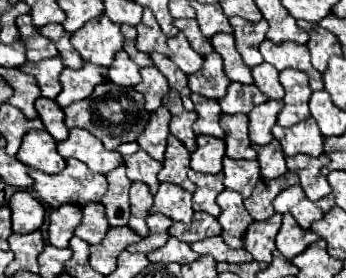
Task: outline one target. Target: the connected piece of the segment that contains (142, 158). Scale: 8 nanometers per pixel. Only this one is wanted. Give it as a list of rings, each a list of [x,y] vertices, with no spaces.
[[[138,150],[136,154],[132,156],[124,156],[124,164],[126,164],[126,172],[128,172],[128,178],[132,182],[144,182],[150,186],[150,192],[154,194],[160,186],[156,174],[162,170],[162,162],[150,158],[144,150]]]

